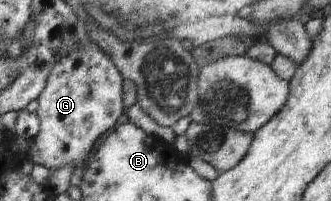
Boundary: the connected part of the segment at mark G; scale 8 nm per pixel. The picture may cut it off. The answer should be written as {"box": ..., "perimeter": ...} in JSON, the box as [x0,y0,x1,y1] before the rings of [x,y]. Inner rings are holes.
{"box":[27,41,125,169],"perimeter":[[[83,41],[67,48],[67,55],[62,56],[50,70],[43,90],[38,96],[36,114],[40,120],[40,129],[31,139],[27,159],[34,165],[59,168],[64,164],[71,164],[74,169],[78,162],[86,161],[97,138],[101,138],[107,130],[111,130],[117,124],[117,120],[123,116],[125,106],[122,81],[119,69],[113,64],[110,56],[105,54],[96,43]]]}

